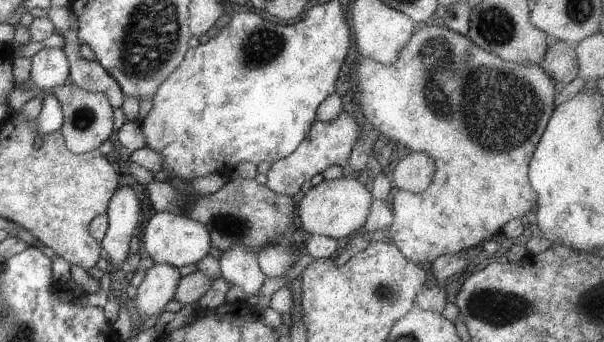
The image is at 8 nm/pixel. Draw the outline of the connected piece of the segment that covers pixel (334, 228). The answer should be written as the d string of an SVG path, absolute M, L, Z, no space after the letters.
M350 177L339 179L321 179L308 190L297 204L297 225L309 235L321 235L332 239L341 240L346 236L354 235L365 221L373 196L363 186L361 179Z

